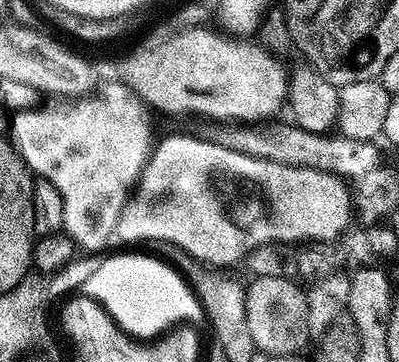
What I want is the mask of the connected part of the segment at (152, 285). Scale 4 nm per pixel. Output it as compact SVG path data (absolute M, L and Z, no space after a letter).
M149 254L102 257L99 269L88 277L83 287L84 297L94 298L126 334L138 340L152 340L178 324L197 324L203 315L193 287L185 281L180 270L166 259L165 262Z

